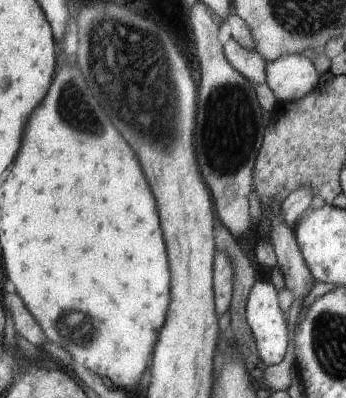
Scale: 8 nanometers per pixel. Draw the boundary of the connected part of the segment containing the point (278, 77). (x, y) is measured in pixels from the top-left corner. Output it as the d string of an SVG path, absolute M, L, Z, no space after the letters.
M300 53L282 54L265 67L267 86L277 102L301 99L319 83L314 63Z

